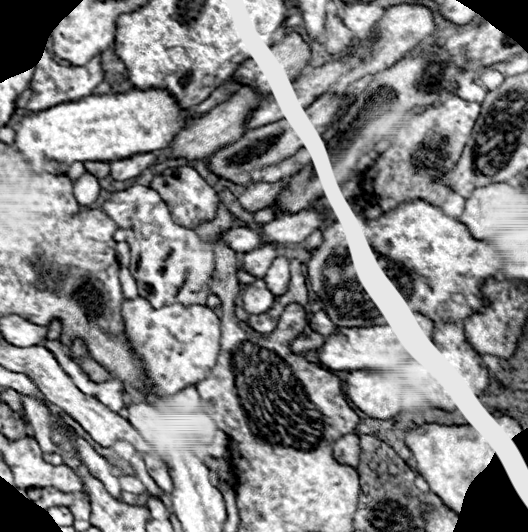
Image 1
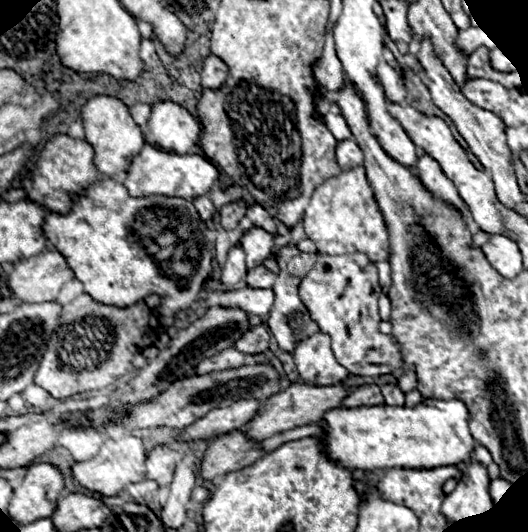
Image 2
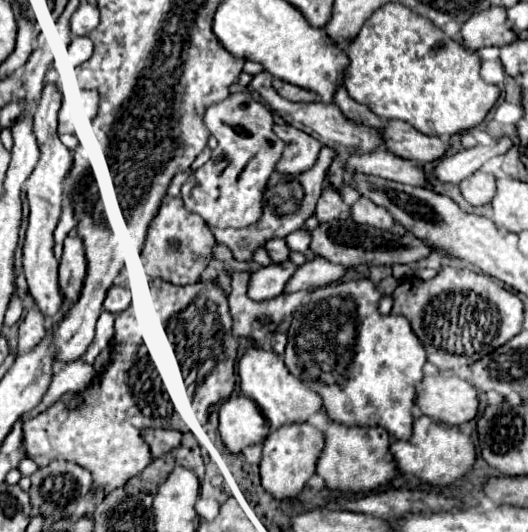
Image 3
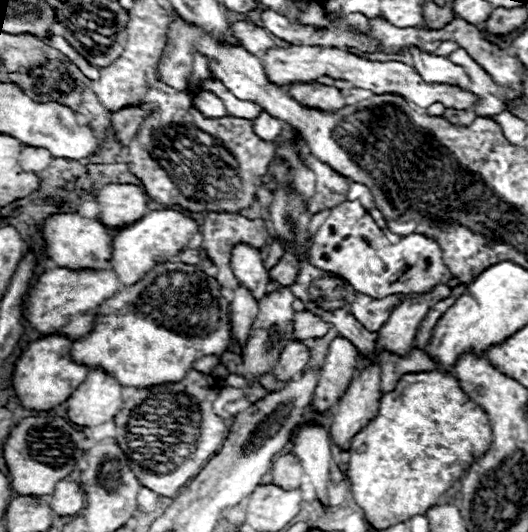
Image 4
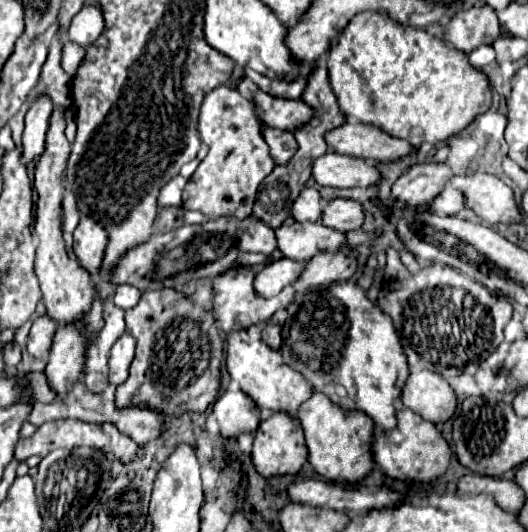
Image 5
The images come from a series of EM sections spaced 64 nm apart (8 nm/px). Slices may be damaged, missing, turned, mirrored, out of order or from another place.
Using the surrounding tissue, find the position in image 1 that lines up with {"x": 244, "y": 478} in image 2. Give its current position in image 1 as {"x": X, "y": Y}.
{"x": 238, "y": 58}

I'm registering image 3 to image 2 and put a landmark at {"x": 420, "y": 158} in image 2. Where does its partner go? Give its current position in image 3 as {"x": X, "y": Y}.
{"x": 65, "y": 247}

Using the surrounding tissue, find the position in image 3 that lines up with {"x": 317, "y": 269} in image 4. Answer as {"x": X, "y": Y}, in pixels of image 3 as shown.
{"x": 259, "y": 212}

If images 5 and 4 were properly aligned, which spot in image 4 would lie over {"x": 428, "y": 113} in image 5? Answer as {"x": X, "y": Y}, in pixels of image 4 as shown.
{"x": 376, "y": 460}

